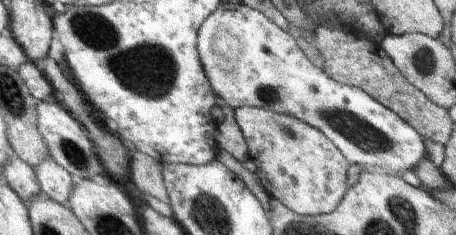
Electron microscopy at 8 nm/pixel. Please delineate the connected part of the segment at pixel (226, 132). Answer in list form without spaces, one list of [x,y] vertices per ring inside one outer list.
[[[216,96],[215,103],[223,110],[225,120],[218,123],[214,139],[220,148],[225,152],[229,152],[237,162],[243,164],[245,160],[249,159],[248,146],[244,139],[243,133],[237,124],[234,117],[234,110],[225,104],[223,98]]]

